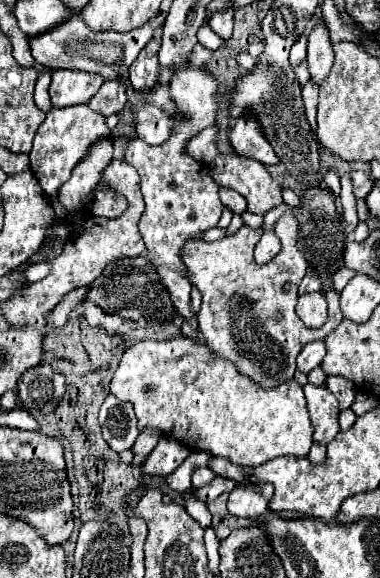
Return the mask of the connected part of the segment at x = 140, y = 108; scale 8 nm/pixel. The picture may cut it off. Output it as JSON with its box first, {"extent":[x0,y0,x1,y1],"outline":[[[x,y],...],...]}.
{"extent":[128,85,174,145],"outline":[[[128,85],[128,97],[134,107],[138,135],[150,145],[170,139],[170,119],[174,119],[174,99],[170,99],[170,89],[158,85],[150,93],[138,93]]]}

